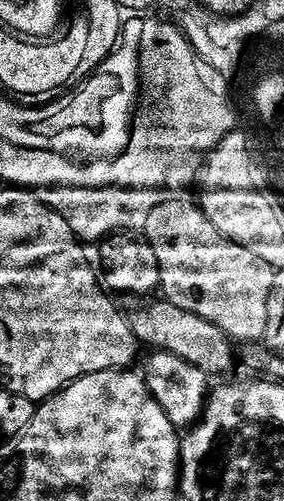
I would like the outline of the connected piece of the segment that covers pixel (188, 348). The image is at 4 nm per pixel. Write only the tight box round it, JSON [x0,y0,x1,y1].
[129,299,237,375]

